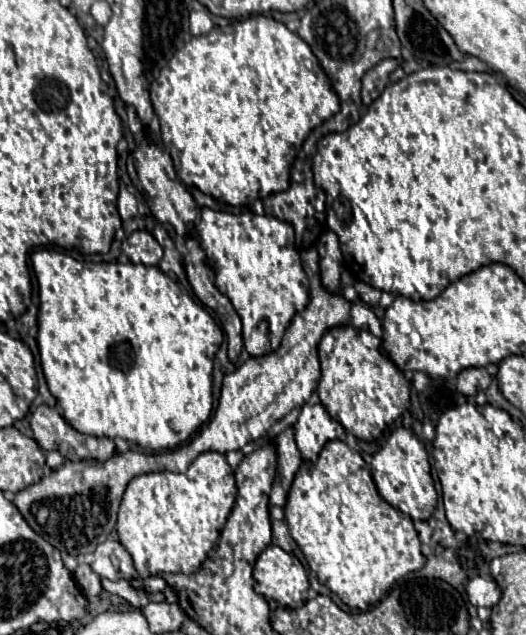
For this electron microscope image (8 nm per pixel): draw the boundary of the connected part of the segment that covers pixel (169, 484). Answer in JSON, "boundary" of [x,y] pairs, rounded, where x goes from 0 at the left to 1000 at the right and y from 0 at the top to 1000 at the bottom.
{"boundary":[[[384,712],[346,746],[285,743],[251,753],[228,791],[221,838],[228,857],[251,876],[259,904],[266,910],[285,910],[300,901],[369,904],[369,898],[380,898],[384,885],[395,879],[395,869],[414,857],[422,828],[437,813],[449,778],[452,772],[445,759],[445,740],[433,734],[430,718],[418,712]]]}

